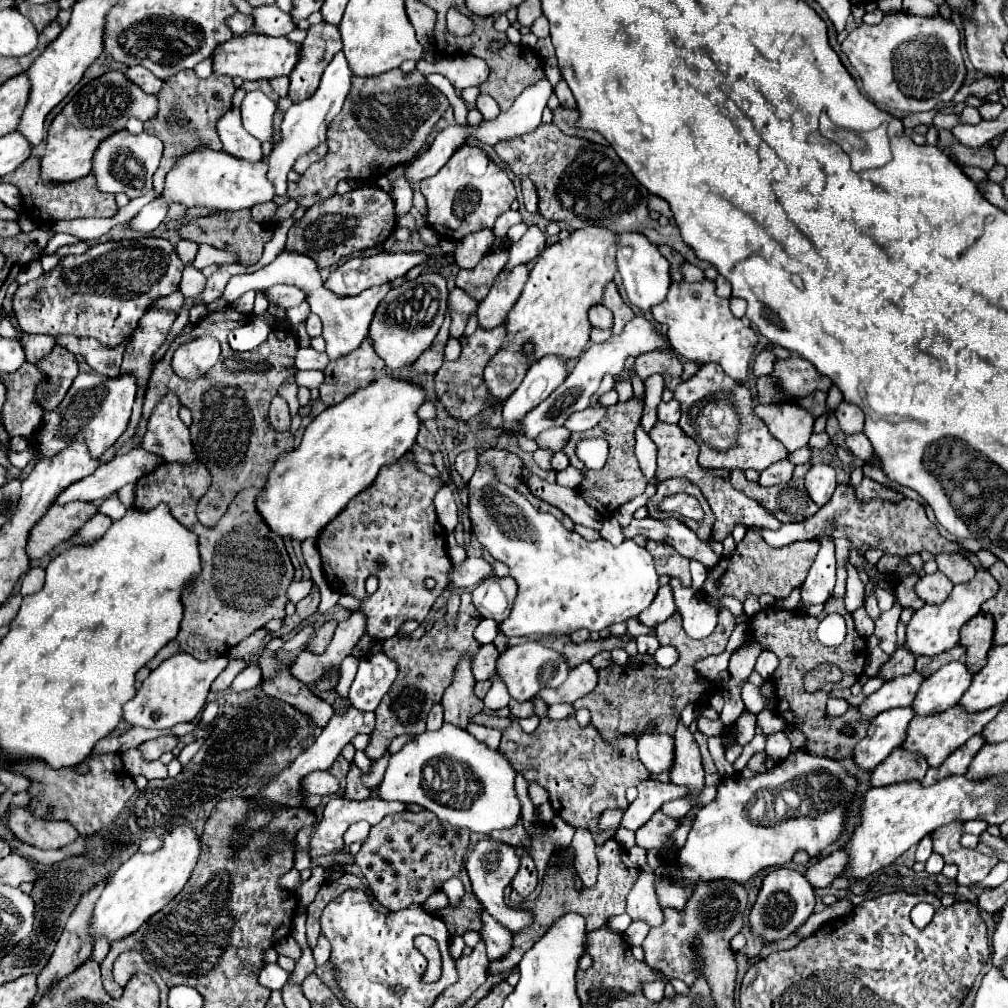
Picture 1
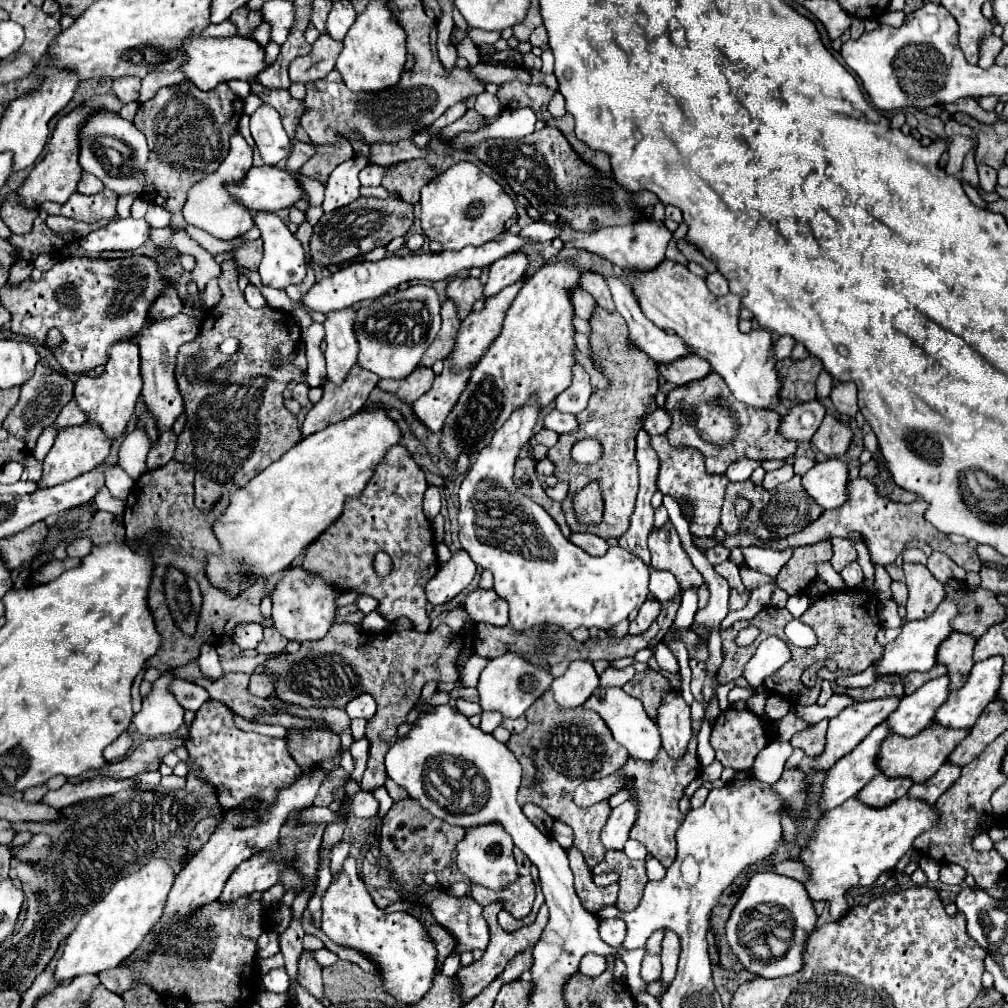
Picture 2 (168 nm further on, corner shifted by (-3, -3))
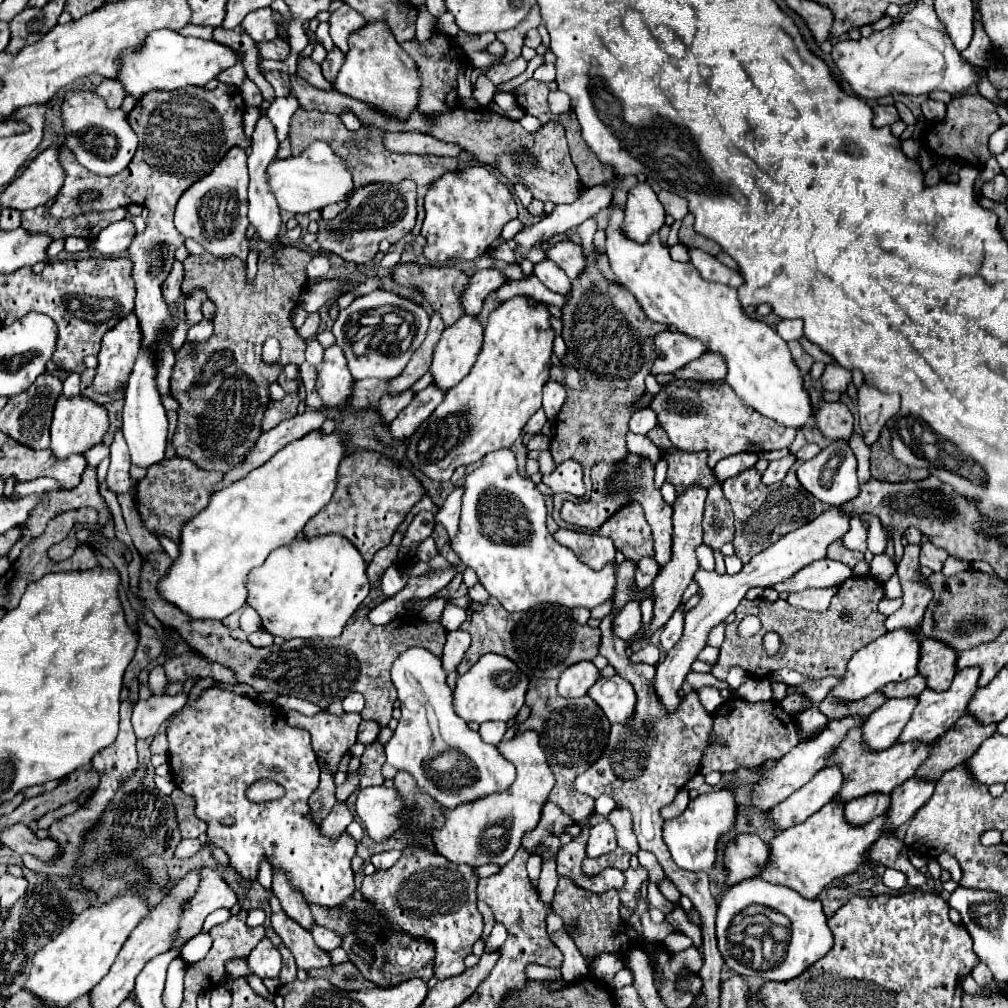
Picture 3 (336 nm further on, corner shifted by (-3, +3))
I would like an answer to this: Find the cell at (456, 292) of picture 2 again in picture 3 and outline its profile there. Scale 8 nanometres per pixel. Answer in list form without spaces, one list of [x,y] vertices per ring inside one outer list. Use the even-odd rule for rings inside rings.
[[[397,264],[391,278],[405,286],[419,290],[429,306],[441,314],[445,326],[455,324],[461,316],[459,296],[467,286],[469,278],[451,266],[419,266],[419,264]]]

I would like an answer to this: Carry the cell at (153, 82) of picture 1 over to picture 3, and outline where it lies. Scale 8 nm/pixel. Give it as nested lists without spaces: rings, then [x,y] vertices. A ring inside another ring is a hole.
[[[105,78],[105,80],[93,90],[93,94],[101,96],[111,110],[119,108],[121,102],[123,102],[123,98],[125,98],[125,90],[121,88],[121,84],[115,82],[115,80],[109,80],[109,78]]]

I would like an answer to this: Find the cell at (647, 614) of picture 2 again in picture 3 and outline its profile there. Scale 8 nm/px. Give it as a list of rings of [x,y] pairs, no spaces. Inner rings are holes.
[[[627,602],[617,618],[613,618],[613,632],[621,640],[629,640],[637,630],[641,628],[641,612],[639,612],[639,602]]]

